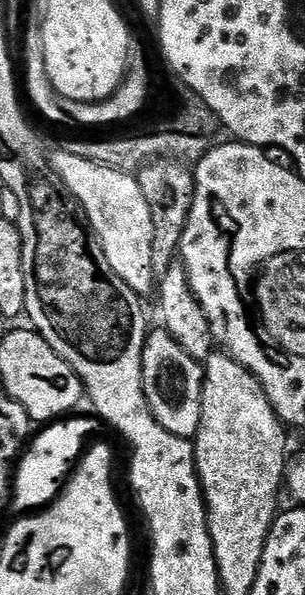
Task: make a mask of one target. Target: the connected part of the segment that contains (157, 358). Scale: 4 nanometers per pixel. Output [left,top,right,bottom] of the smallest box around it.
[142,329,204,440]

